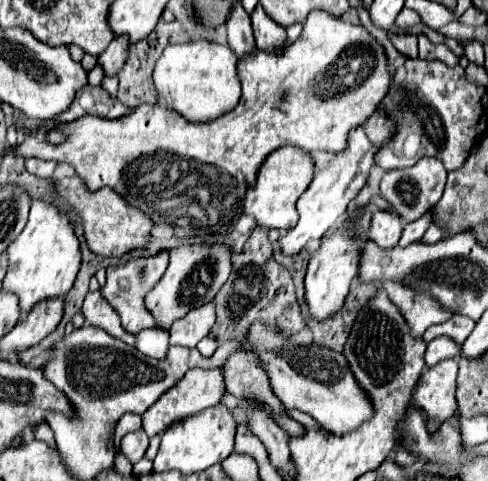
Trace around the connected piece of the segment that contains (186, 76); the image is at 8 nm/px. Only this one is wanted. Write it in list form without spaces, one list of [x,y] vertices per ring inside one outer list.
[[[210,40],[188,44],[170,44],[154,68],[154,86],[168,108],[176,110],[188,122],[210,122],[232,110],[240,100],[240,80],[236,76],[236,54],[230,46],[220,46]]]

